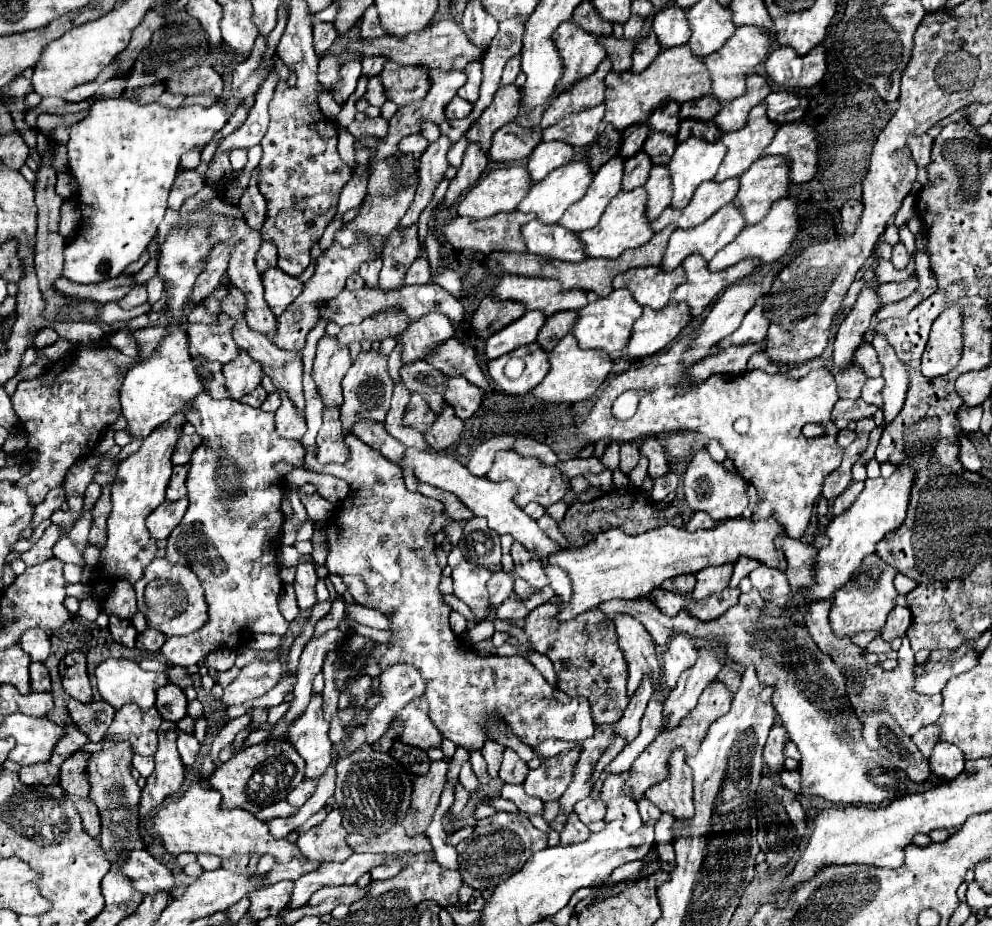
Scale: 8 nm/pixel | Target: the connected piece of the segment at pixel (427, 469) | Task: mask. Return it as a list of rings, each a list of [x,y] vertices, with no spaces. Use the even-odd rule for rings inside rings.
[[[407,449],[407,455],[405,459],[401,461],[401,467],[415,467],[415,477],[423,483],[429,483],[433,487],[439,487],[443,491],[449,491],[449,493],[455,493],[463,505],[467,509],[473,511],[475,517],[485,517],[489,521],[489,527],[493,531],[497,531],[499,535],[513,535],[515,541],[519,541],[531,555],[537,555],[539,561],[543,563],[543,569],[545,569],[545,575],[549,579],[549,585],[553,587],[553,591],[561,597],[563,603],[569,603],[571,599],[571,583],[569,583],[569,575],[565,575],[565,571],[561,571],[561,567],[555,567],[555,565],[549,565],[547,563],[547,557],[557,553],[557,551],[563,551],[561,545],[557,545],[553,539],[549,539],[537,525],[537,521],[533,521],[529,515],[523,513],[523,509],[519,505],[513,503],[513,495],[517,495],[517,487],[513,487],[513,483],[509,481],[503,481],[503,483],[493,483],[489,481],[487,477],[475,477],[467,471],[465,465],[461,465],[457,459],[445,455],[445,453],[433,453],[433,451],[419,451],[419,449]]]

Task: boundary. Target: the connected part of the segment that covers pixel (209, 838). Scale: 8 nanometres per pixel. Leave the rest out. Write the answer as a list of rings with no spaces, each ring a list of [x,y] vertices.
[[[199,781],[191,783],[191,787],[179,795],[167,801],[153,817],[153,831],[163,841],[165,849],[173,855],[179,853],[213,853],[219,857],[231,857],[231,855],[271,855],[277,863],[287,863],[289,859],[297,859],[297,855],[303,855],[299,847],[287,839],[275,839],[267,825],[259,821],[255,815],[243,809],[223,809],[221,807],[221,795],[217,791],[203,789]]]

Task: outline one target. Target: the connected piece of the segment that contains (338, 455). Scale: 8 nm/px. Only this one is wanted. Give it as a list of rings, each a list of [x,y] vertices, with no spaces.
[[[337,409],[323,411],[323,427],[317,435],[317,461],[319,463],[347,463],[349,447],[341,435],[341,421]]]

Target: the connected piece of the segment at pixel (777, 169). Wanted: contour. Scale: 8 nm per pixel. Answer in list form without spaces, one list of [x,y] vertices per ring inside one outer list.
[[[761,157],[741,177],[741,189],[735,197],[735,207],[749,225],[761,221],[773,201],[787,195],[789,187],[789,157]]]

